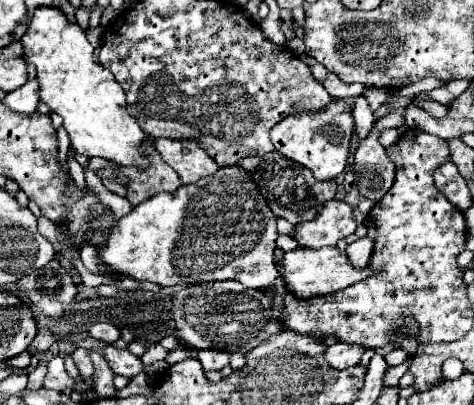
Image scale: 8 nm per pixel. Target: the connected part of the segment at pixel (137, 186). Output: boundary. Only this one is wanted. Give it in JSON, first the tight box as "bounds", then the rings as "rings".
{"bounds":[99,139,181,207],"rings":[[[151,139],[143,143],[143,151],[151,161],[151,167],[147,167],[147,169],[117,167],[115,163],[111,163],[111,167],[99,171],[105,177],[115,179],[115,169],[119,169],[131,179],[131,183],[127,185],[127,199],[129,199],[129,203],[133,207],[143,203],[145,199],[151,199],[157,193],[163,193],[163,191],[173,193],[173,191],[177,191],[181,187],[181,179],[177,177],[177,173],[173,173],[173,169],[169,169],[169,165],[165,165],[165,161],[155,151]]]}

